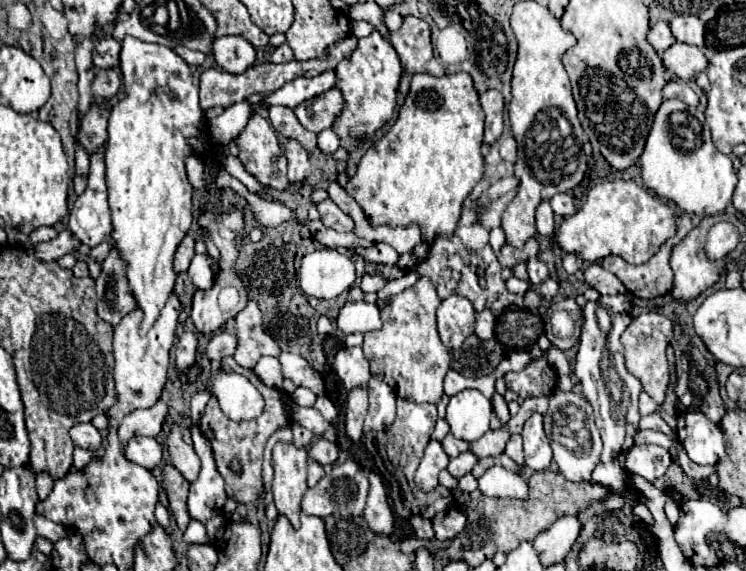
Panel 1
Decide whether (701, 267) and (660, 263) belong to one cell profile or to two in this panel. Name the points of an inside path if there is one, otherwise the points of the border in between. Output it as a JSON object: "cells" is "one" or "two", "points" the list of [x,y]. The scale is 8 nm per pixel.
{"cells":"two","points":[[670,293],[673,287],[673,271],[670,267],[673,248],[680,241],[683,241],[684,237],[688,236],[688,233],[692,231],[695,225]]}

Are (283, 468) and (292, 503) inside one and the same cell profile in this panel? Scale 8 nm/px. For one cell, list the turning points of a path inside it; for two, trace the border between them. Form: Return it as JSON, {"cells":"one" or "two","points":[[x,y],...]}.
{"cells":"one","points":[[294,498]]}

